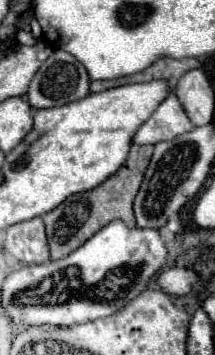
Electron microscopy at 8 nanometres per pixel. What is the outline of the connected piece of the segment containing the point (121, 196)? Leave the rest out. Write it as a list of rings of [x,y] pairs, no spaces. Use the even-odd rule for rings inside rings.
[[[131,145],[131,151],[129,151],[125,163],[107,181],[103,181],[101,185],[97,185],[89,191],[67,197],[59,207],[55,207],[53,211],[43,215],[43,221],[47,227],[51,259],[67,257],[69,253],[73,253],[77,247],[81,247],[89,237],[93,237],[99,229],[103,229],[113,219],[121,219],[127,227],[135,227],[133,199],[135,199],[135,193],[139,191],[139,185],[141,185],[141,179],[149,165],[151,155],[153,155],[153,145]]]

